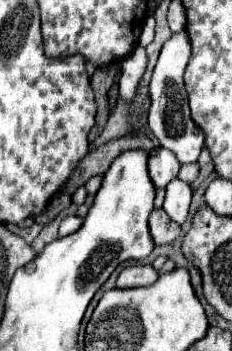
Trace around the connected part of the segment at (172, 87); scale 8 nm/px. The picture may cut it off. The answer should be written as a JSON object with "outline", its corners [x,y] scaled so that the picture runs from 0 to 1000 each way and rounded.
{"outline":[[[797,88],[746,94],[685,157],[685,174],[659,197],[642,265],[651,265],[651,311],[642,311],[642,368],[677,390],[685,413],[746,430],[772,464],[841,464],[866,425],[875,425],[875,373],[841,356],[841,345],[815,328],[815,293],[806,293],[806,259],[789,242],[789,202],[823,162],[823,123]]]}

